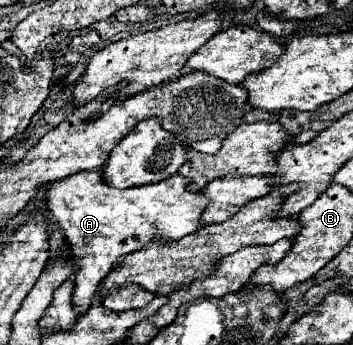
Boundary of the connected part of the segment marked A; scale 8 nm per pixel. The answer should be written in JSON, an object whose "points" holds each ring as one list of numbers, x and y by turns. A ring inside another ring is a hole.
{"points":[[104,167,92,171,78,171,70,177,46,185,46,205,72,247,72,257,78,263,74,313,86,313,94,301,98,281,118,263,126,253,142,249,152,239,176,241,194,233,200,227,200,213,208,201,200,193,186,189,186,179,172,175,166,181,152,185,116,189,104,181]]}

